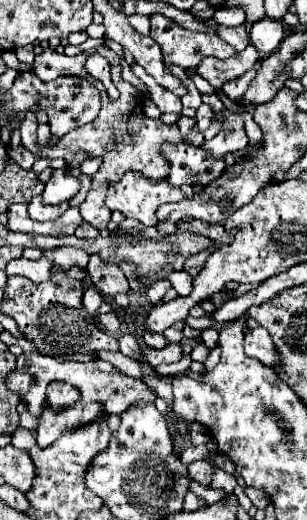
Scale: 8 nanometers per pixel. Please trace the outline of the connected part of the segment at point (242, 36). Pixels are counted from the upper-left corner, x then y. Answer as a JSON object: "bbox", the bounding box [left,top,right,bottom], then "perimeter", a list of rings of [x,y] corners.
{"bbox":[203,18,249,52],"perimeter":[[[209,18],[209,20],[203,20],[203,22],[211,24],[211,26],[217,26],[217,28],[219,28],[217,34],[219,34],[227,44],[231,44],[237,52],[241,52],[241,50],[245,50],[245,48],[249,46],[249,30],[247,30],[245,26],[237,26],[237,28],[219,26],[219,24],[215,24],[211,18]]]}

